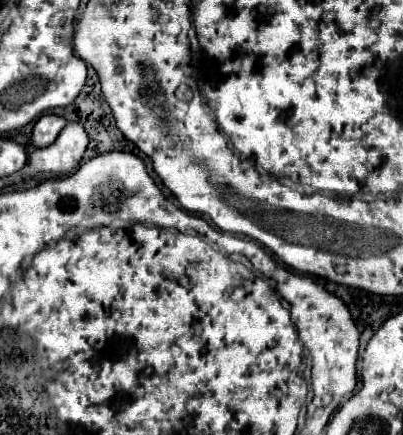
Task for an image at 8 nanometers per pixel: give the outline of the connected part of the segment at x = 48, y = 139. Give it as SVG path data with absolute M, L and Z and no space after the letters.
M43 115L33 127L33 143L37 147L51 145L59 137L59 133L63 131L65 125L67 125L67 121L59 115Z

